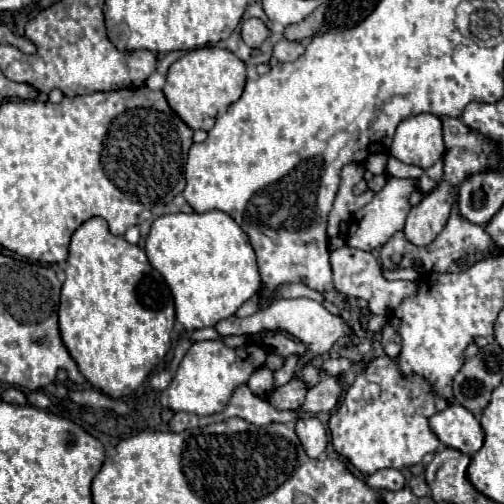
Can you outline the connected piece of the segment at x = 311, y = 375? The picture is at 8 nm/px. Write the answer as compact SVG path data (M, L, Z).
M312 364L304 367L300 377L303 383L307 385L307 388L313 387L319 382L318 370Z

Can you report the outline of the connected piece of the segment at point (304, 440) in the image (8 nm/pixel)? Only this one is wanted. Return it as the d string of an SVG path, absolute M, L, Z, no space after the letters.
M303 417L297 421L295 431L309 457L321 457L327 447L327 429L317 417Z

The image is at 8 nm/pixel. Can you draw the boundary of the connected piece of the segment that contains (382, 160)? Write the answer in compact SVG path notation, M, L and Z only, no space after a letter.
M375 153L365 161L365 167L373 173L373 175L383 175L385 173L385 163L387 163L387 155L385 153Z

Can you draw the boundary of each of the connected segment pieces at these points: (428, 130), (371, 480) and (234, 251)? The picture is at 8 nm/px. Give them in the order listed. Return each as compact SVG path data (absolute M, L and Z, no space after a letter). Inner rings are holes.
M421 113L401 121L393 137L391 153L399 161L421 169L435 165L445 153L441 119L431 113Z
M379 469L377 473L367 477L367 485L375 489L403 489L405 487L405 477L399 469Z
M223 211L207 213L169 213L153 221L145 253L149 263L165 277L173 299L177 321L195 331L213 327L261 289L255 249L249 235Z

